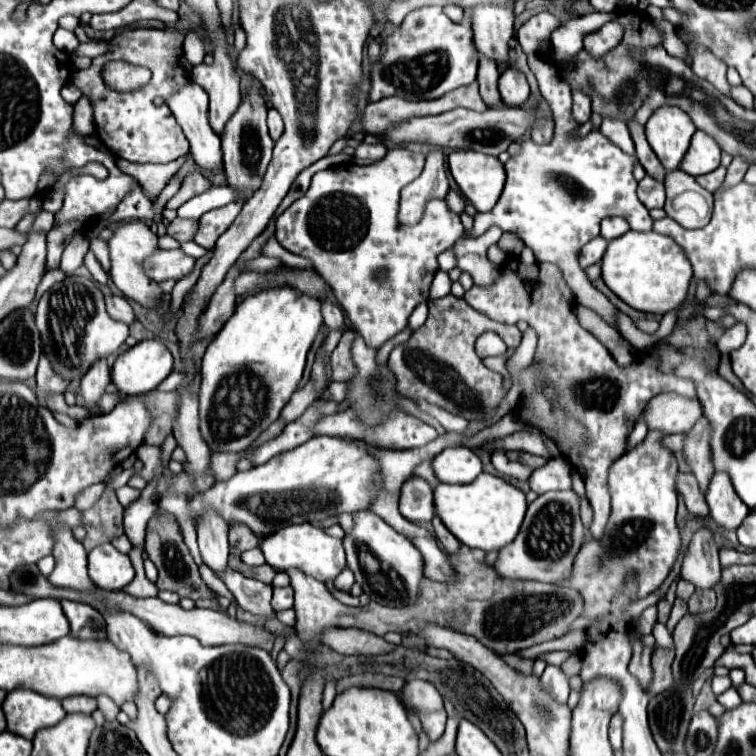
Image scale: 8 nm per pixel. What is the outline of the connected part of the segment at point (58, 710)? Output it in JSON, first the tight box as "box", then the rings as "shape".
{"box":[3,688,65,740],"shape":[[[27,688],[9,692],[3,702],[3,712],[7,730],[25,736],[27,740],[31,740],[37,730],[55,726],[65,716],[59,698],[49,698]]]}

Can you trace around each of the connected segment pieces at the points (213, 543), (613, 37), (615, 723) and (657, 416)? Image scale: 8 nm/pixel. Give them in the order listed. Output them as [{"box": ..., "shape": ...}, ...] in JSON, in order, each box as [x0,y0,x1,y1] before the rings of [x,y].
[{"box":[197,510,229,576],"shape":[[[207,510],[201,520],[197,520],[197,540],[203,562],[221,576],[227,570],[229,558],[229,542],[227,542],[227,524],[221,516]]]},{"box":[585,20,625,58],"shape":[[[611,20],[603,24],[599,32],[591,32],[585,36],[585,50],[589,52],[589,56],[601,58],[605,52],[613,50],[621,42],[623,34],[625,34],[625,28],[621,28],[617,20]]]},{"box":[609,714,621,750],"shape":[[[615,714],[609,724],[609,742],[613,750],[621,750],[621,716]]]},{"box":[639,392,703,434],"shape":[[[669,392],[651,398],[639,418],[645,420],[649,430],[659,430],[663,434],[685,434],[701,416],[703,410],[699,400],[689,400]]]}]

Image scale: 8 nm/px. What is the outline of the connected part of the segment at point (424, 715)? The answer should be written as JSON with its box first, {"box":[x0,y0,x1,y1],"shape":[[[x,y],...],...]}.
{"box":[401,680,447,740],"shape":[[[409,680],[401,692],[405,704],[417,712],[423,730],[429,734],[429,740],[441,738],[445,732],[447,712],[443,708],[443,698],[437,688],[427,680]]]}

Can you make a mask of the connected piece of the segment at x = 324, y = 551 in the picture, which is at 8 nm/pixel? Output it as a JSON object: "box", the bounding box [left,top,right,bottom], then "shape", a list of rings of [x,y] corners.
{"box":[261,524,347,582],"shape":[[[293,524],[293,526],[285,526],[279,532],[267,536],[261,542],[261,550],[265,554],[265,560],[269,566],[279,568],[279,570],[287,570],[291,566],[303,570],[305,574],[315,576],[321,582],[327,580],[335,580],[337,574],[341,570],[347,568],[347,560],[345,560],[345,550],[339,538],[329,536],[323,528],[317,528],[313,524]]]}

